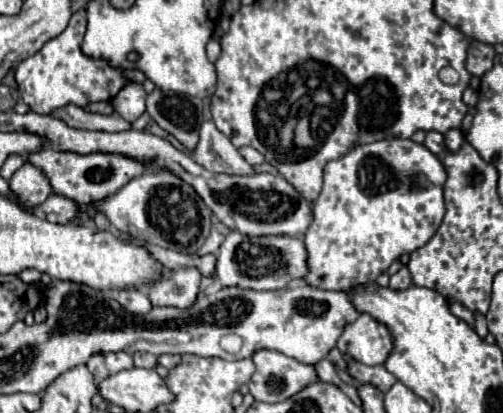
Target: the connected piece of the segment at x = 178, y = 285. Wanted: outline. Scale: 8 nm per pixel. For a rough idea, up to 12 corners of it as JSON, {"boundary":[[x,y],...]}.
{"boundary":[[197,268],[165,272],[149,286],[153,306],[189,308],[199,296]]}

